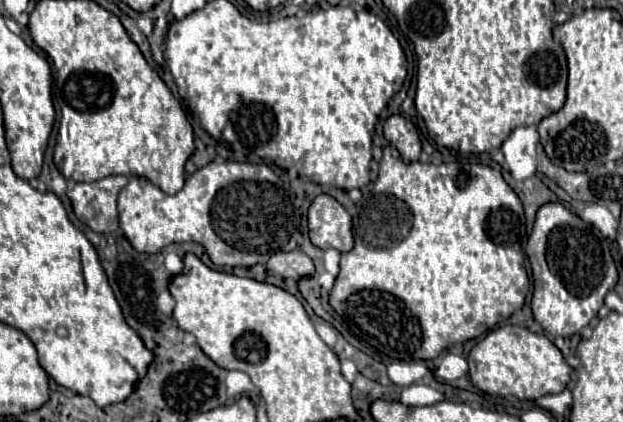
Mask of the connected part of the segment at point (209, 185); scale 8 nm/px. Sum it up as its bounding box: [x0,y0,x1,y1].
[119,156,301,267]

